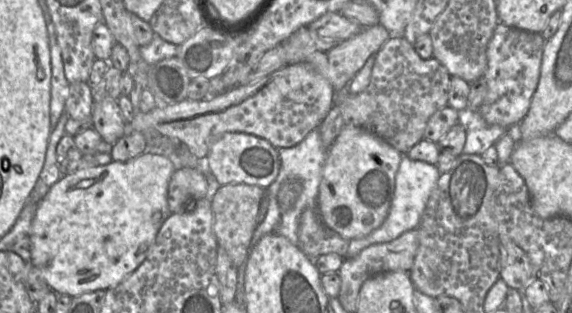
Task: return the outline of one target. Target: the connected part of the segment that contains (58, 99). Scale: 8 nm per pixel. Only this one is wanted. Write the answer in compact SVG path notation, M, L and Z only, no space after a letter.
M45 20L45 25L49 39L51 63L50 129L52 131L56 127L61 114L65 111L70 84L65 78L61 50L57 45L52 20Z

